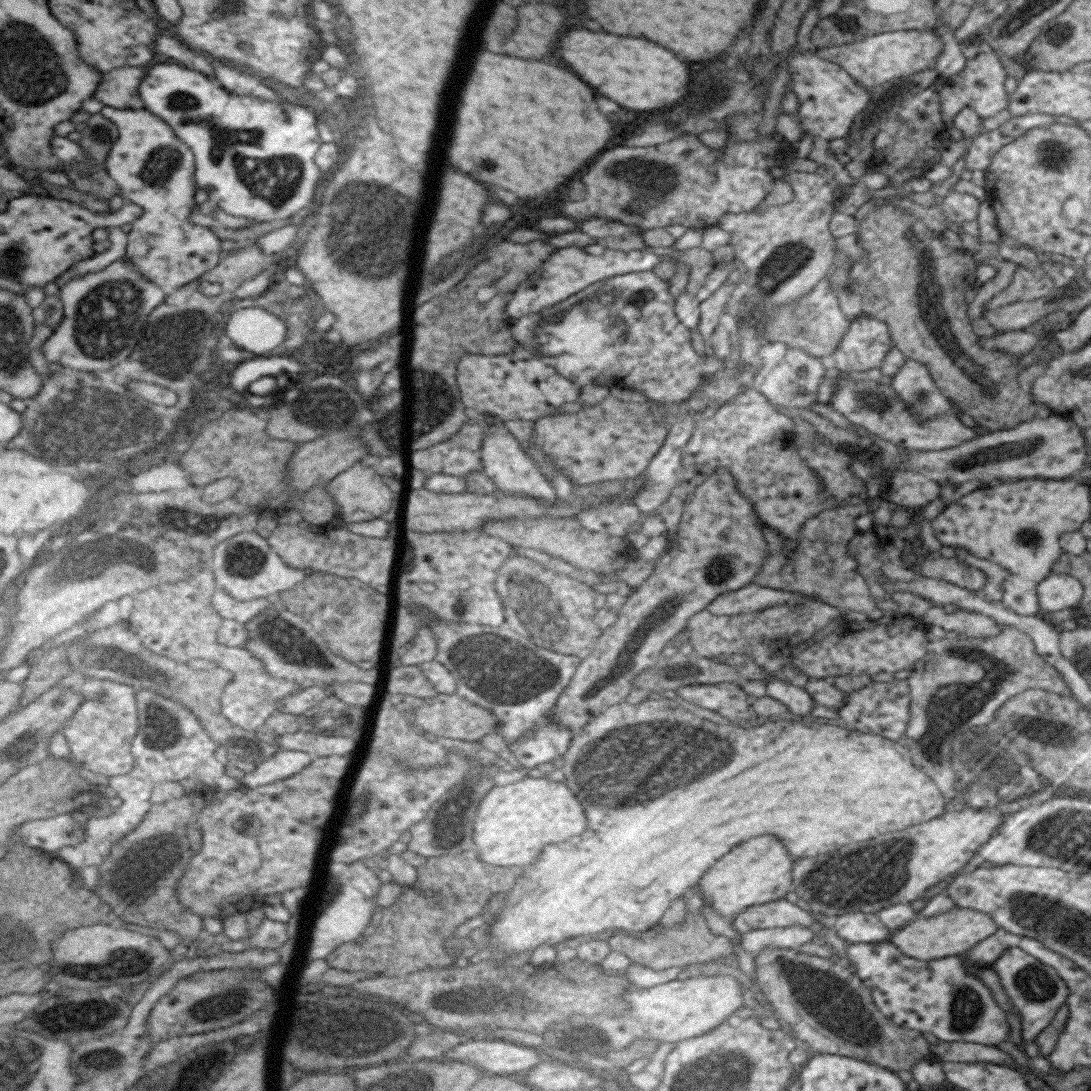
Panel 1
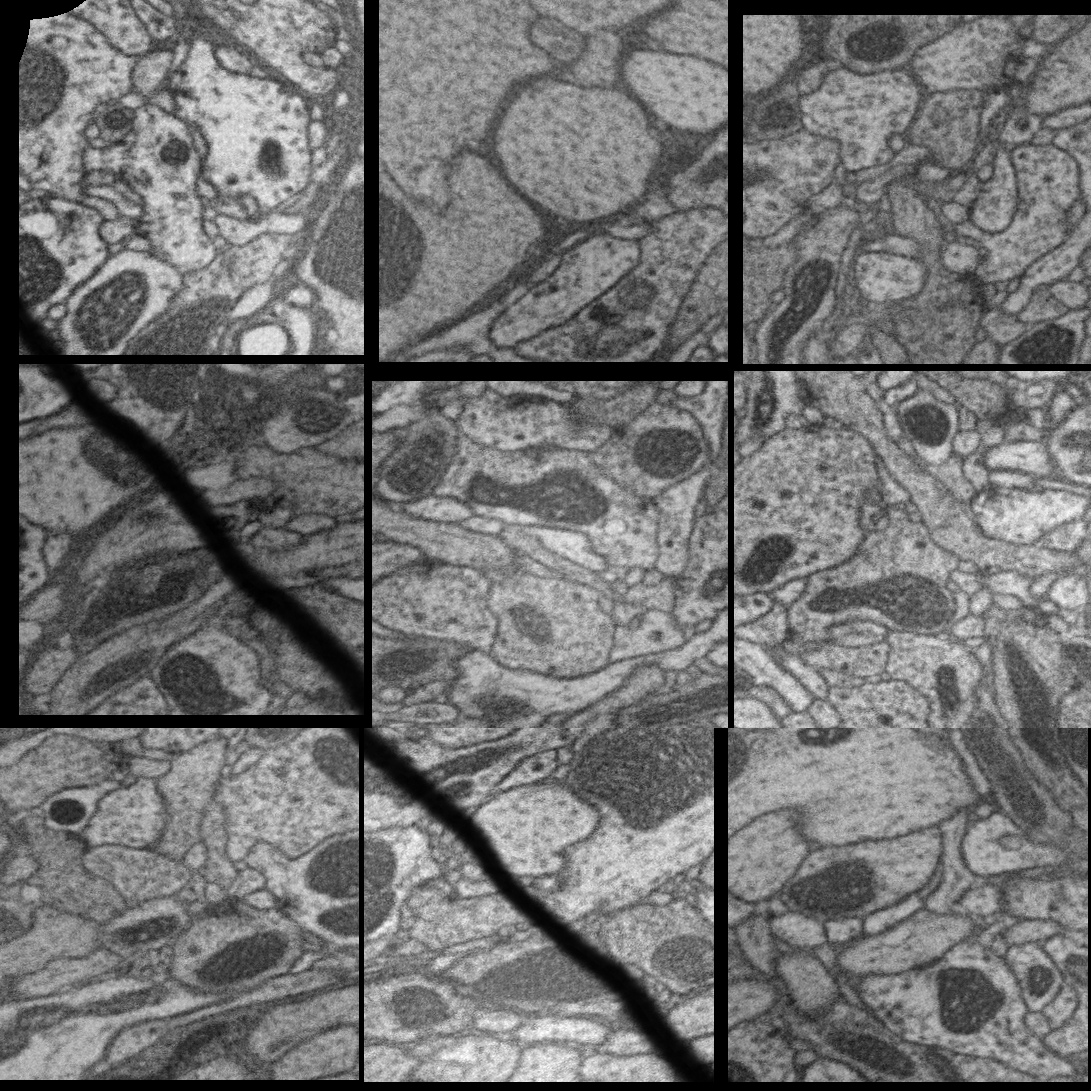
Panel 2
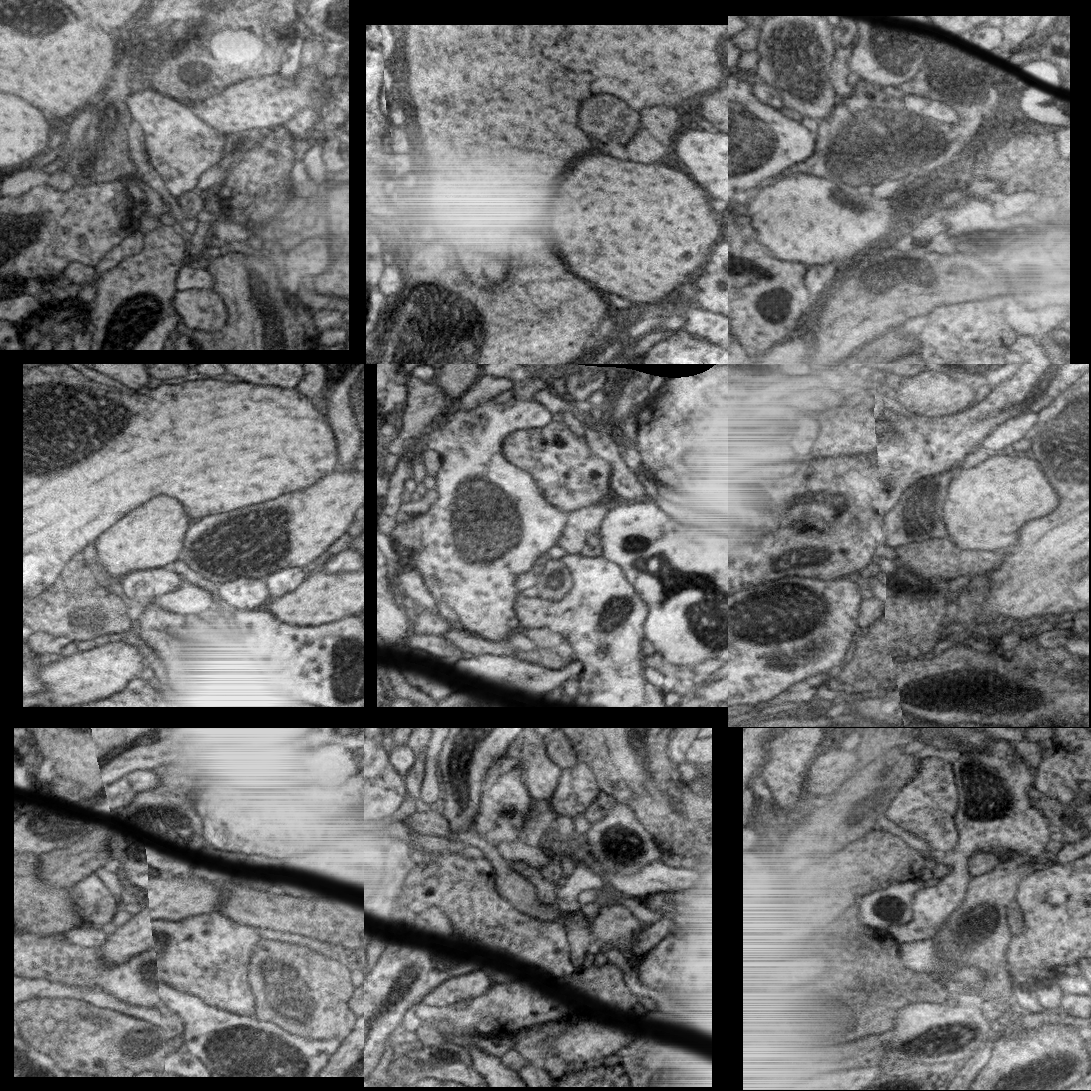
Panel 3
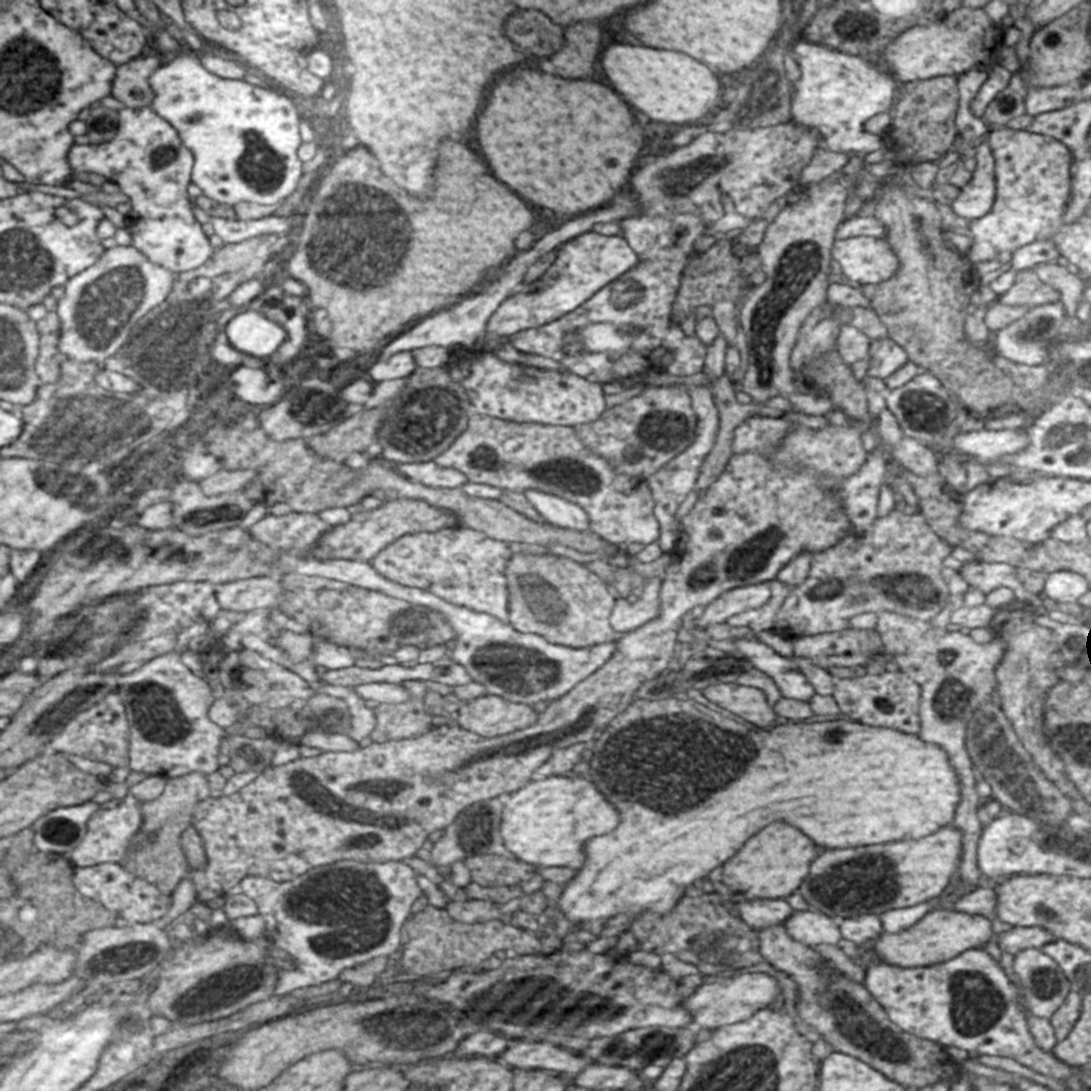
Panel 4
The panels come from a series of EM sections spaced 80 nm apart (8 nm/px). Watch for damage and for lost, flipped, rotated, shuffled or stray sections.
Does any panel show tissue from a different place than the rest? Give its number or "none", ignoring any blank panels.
none

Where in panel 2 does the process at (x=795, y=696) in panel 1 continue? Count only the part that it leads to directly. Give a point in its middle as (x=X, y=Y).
(x=765, y=671)

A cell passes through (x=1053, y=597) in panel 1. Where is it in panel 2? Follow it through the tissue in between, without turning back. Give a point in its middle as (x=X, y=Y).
(x=1070, y=592)

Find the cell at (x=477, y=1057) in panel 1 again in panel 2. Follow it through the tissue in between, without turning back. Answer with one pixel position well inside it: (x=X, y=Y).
(x=549, y=1029)

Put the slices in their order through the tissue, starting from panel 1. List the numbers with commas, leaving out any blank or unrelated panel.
1, 3, 4, 2

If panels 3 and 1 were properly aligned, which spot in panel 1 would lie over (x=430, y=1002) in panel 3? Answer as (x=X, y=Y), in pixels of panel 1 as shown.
(x=708, y=610)

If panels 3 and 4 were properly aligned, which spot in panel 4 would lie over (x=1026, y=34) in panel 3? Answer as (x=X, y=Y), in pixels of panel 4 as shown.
(x=237, y=283)

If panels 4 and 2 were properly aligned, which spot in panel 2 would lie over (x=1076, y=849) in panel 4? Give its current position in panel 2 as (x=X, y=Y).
(x=1066, y=845)

